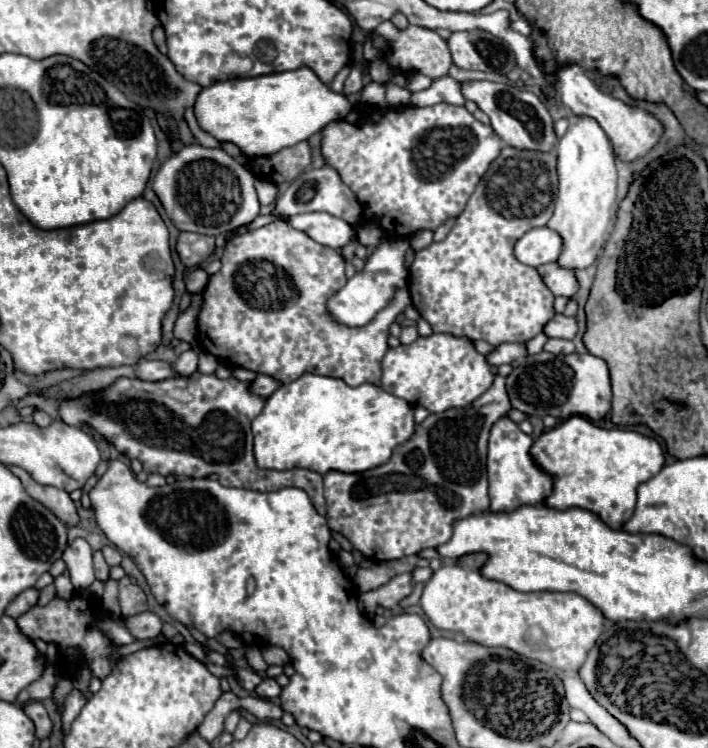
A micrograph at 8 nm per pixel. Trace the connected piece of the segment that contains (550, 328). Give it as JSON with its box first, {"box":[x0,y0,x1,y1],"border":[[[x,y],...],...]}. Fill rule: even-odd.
{"box":[545,314,577,340],"border":[[[555,314],[555,318],[551,318],[551,322],[547,322],[545,326],[545,334],[551,338],[565,338],[565,340],[573,340],[577,334],[577,318],[567,318],[563,314]]]}

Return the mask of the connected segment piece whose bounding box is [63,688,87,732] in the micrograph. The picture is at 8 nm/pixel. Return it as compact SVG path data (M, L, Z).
M73 688L69 692L69 696L65 698L65 708L63 708L63 732L69 730L71 722L79 716L81 708L87 704L87 694L83 694L81 690Z

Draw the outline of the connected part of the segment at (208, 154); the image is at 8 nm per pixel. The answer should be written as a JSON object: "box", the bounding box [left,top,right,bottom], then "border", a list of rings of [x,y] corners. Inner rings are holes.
{"box":[153,144,259,234],"border":[[[201,144],[183,146],[173,152],[157,170],[153,190],[159,196],[167,216],[179,230],[197,234],[229,234],[241,226],[249,226],[259,216],[259,200],[255,192],[255,176],[239,166],[225,150],[205,148]]]}

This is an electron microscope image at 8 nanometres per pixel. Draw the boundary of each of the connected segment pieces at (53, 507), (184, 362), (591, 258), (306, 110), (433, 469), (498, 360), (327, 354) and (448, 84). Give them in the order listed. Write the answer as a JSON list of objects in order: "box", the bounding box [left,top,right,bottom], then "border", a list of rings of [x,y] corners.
[{"box":[9,466,81,528],"border":[[[9,466],[9,468],[21,480],[23,488],[27,490],[27,494],[31,498],[35,498],[37,502],[41,502],[43,506],[47,506],[65,526],[71,528],[71,526],[77,526],[81,522],[81,518],[77,514],[77,508],[75,508],[73,500],[69,498],[69,494],[65,490],[37,484],[23,468],[17,468],[17,466]]]},{"box":[173,350,197,376],"border":[[[187,350],[183,352],[175,362],[173,362],[173,372],[177,372],[179,376],[191,376],[197,370],[197,352],[195,350]]]},{"box":[547,116,617,270],"border":[[[577,116],[567,132],[557,142],[557,176],[559,194],[555,212],[547,222],[547,228],[559,232],[563,238],[563,254],[559,266],[579,270],[595,262],[605,244],[605,236],[611,226],[611,216],[617,204],[617,170],[615,156],[607,134],[595,118]]]},{"box":[195,66,349,158],"border":[[[307,66],[267,76],[215,82],[203,88],[195,102],[199,126],[219,142],[235,142],[243,154],[251,154],[251,158],[255,158],[255,154],[275,154],[281,148],[295,146],[323,130],[329,122],[343,120],[349,110],[349,100],[323,84]]]},{"box":[323,376,513,560],"border":[[[497,376],[493,386],[485,394],[481,394],[471,406],[465,406],[463,410],[445,410],[443,414],[429,414],[421,424],[415,426],[415,434],[407,442],[399,444],[393,450],[393,456],[389,458],[389,462],[385,462],[385,464],[377,466],[377,468],[371,468],[367,472],[361,472],[361,474],[345,474],[345,472],[335,472],[335,470],[327,472],[323,476],[323,486],[325,486],[327,524],[329,524],[329,528],[335,530],[335,532],[341,532],[353,544],[355,550],[359,550],[363,556],[367,556],[371,560],[395,560],[395,558],[417,554],[423,548],[437,548],[437,546],[445,544],[453,534],[453,522],[457,522],[461,518],[467,518],[467,516],[473,516],[473,514],[487,512],[487,468],[485,468],[485,462],[487,462],[489,430],[499,418],[505,418],[511,410],[513,410],[513,406],[509,402],[509,396],[507,396],[507,390],[505,390],[505,378]]]},{"box":[487,344,527,366],"border":[[[499,344],[489,356],[487,360],[491,362],[491,366],[501,366],[501,364],[513,364],[515,360],[527,356],[527,346],[525,344]]]},{"box":[199,222,411,386],"border":[[[271,222],[257,230],[249,230],[231,238],[221,256],[221,270],[209,276],[209,284],[203,292],[203,306],[199,312],[199,346],[219,358],[223,364],[241,366],[257,374],[267,374],[283,384],[289,384],[305,372],[333,376],[345,380],[349,386],[363,382],[379,384],[379,362],[387,352],[389,326],[397,314],[411,304],[409,290],[399,288],[391,302],[369,324],[349,328],[335,322],[327,314],[327,300],[345,286],[345,260],[337,250],[317,244],[305,232],[295,230],[289,222]]]},{"box":[411,76,465,106],"border":[[[451,76],[435,78],[431,88],[427,88],[423,92],[415,92],[411,96],[411,106],[433,106],[433,104],[439,104],[439,102],[447,102],[447,104],[453,104],[453,106],[465,104],[461,88],[459,88],[457,80],[453,80]]]}]

